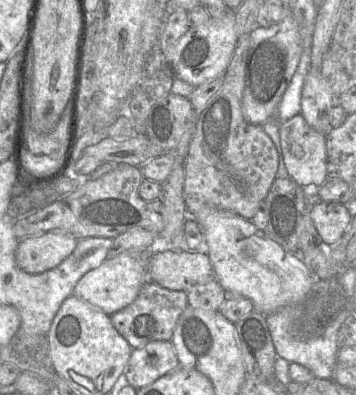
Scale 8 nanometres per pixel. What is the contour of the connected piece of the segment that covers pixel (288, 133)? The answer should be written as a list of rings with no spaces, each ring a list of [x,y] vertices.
[[[302,114],[279,123],[279,130],[283,160],[289,176],[304,188],[316,192],[328,178],[325,136],[308,125]]]

